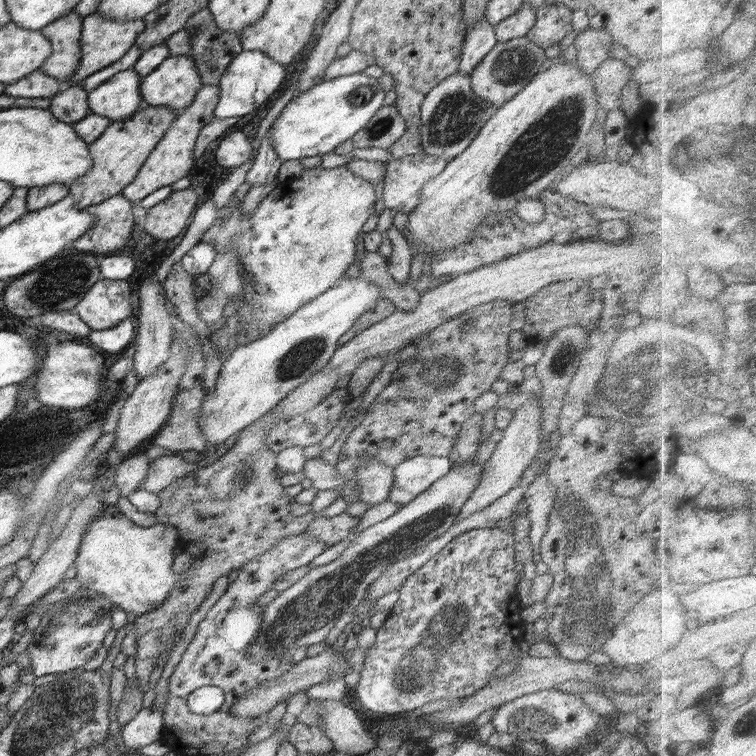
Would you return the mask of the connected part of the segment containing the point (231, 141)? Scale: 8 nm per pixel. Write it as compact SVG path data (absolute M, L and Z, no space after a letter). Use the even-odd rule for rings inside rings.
M240 130L228 132L216 148L215 157L218 164L230 170L242 166L251 157L251 142Z

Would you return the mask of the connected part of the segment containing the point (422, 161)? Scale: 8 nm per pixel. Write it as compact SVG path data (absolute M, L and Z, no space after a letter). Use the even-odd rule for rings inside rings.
M426 152L394 158L387 161L384 178L384 208L393 208L410 214L419 203L422 185L438 176L449 163Z

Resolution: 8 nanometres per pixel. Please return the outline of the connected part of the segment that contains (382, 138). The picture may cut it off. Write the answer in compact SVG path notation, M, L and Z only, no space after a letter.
M382 105L376 114L351 138L356 147L388 148L407 130L404 117L394 105Z

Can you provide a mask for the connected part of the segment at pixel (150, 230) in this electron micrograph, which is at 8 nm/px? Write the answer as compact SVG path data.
M192 189L172 191L166 200L147 210L144 232L156 240L180 238L198 204L198 194Z

